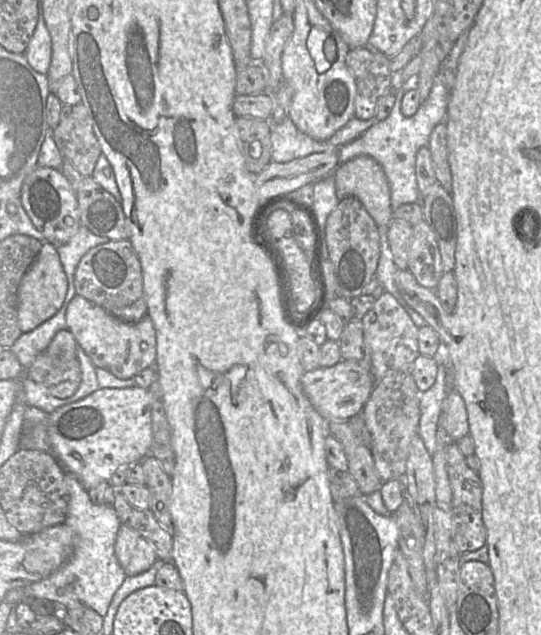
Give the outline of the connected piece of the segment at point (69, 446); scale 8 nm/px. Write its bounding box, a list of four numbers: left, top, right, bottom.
[47,385,152,491]

